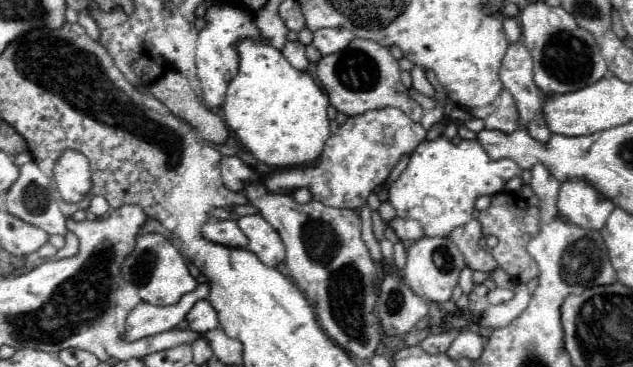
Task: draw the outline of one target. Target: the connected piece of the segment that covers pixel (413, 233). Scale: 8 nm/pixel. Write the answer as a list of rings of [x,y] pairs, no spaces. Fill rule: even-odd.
[[[395,217],[391,223],[389,223],[397,237],[403,239],[403,241],[417,241],[421,239],[425,233],[421,231],[421,223],[417,223],[415,219],[401,219],[401,217]]]

